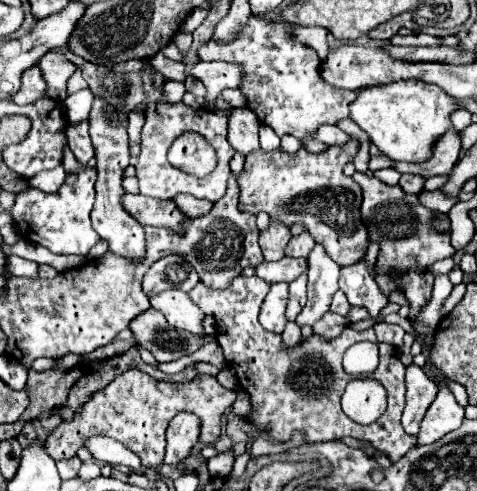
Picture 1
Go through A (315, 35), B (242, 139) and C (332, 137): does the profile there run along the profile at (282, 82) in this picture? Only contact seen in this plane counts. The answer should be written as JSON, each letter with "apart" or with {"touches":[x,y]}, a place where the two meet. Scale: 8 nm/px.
{"A":{"touches":[305,43]},"B":{"touches":[254,114]},"C":{"touches":[320,128]}}

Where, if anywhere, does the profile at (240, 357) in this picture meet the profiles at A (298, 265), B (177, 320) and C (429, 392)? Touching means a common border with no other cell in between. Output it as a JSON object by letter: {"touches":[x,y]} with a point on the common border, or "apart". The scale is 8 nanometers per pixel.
{"A":{"touches":[263,279]},"B":{"touches":[195,304]},"C":{"touches":[404,406]}}

